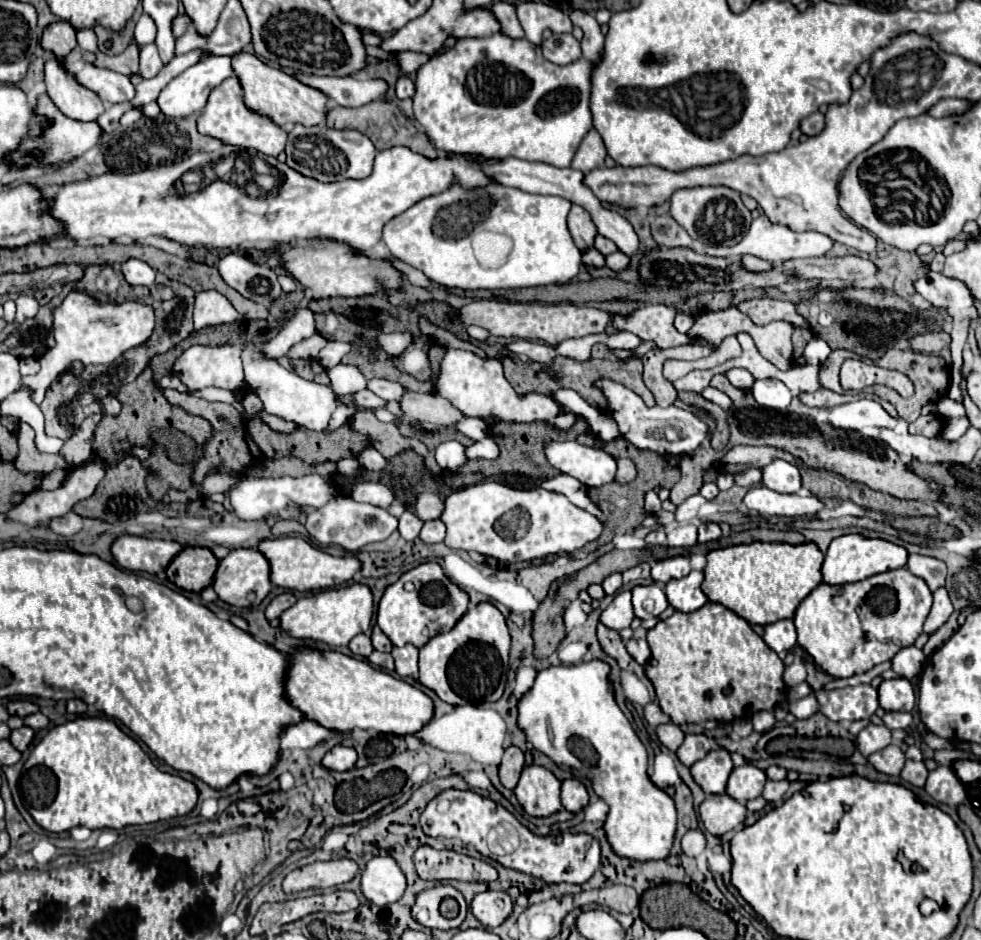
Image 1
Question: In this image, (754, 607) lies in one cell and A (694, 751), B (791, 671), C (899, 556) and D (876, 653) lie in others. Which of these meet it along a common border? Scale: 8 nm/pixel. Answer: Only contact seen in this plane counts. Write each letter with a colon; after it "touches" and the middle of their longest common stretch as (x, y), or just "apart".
A: apart
B: apart
C: touches (822, 566)
D: touches (804, 598)

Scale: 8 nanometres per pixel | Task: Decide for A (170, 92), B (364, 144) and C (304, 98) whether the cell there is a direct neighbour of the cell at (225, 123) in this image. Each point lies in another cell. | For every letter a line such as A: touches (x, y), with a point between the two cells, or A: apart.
A: touches (212, 89)
B: touches (286, 142)
C: touches (248, 104)

